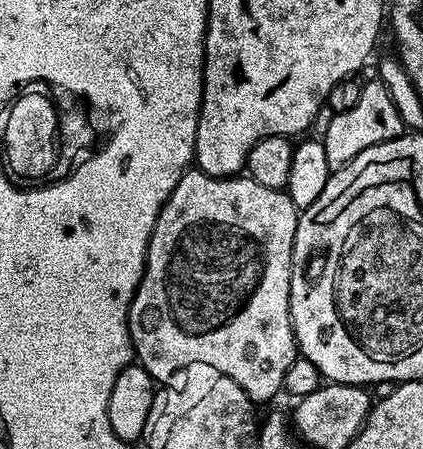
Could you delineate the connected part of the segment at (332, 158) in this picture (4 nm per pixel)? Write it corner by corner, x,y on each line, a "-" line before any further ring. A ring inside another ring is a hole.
379,79
365,80
358,103
354,103
350,111
332,113
329,118
322,140
326,151
326,163
332,171
348,165
355,157
362,155
362,151
401,136
406,129
402,115
398,115
398,107
394,107
394,99
387,85

